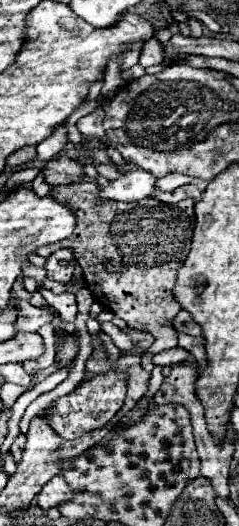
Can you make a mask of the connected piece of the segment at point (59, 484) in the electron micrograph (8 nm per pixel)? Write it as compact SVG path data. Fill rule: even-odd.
M58 474L54 476L54 480L50 480L50 484L46 484L46 488L42 488L42 492L38 494L38 506L42 510L50 510L50 508L56 508L58 504L62 502L68 502L72 500L74 492L70 490L70 486L66 484L64 476Z

